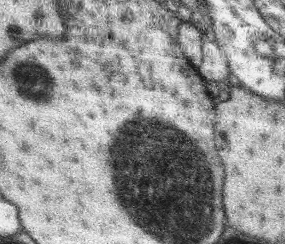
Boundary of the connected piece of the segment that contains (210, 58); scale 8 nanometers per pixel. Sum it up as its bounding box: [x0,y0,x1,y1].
[199,41,233,83]

